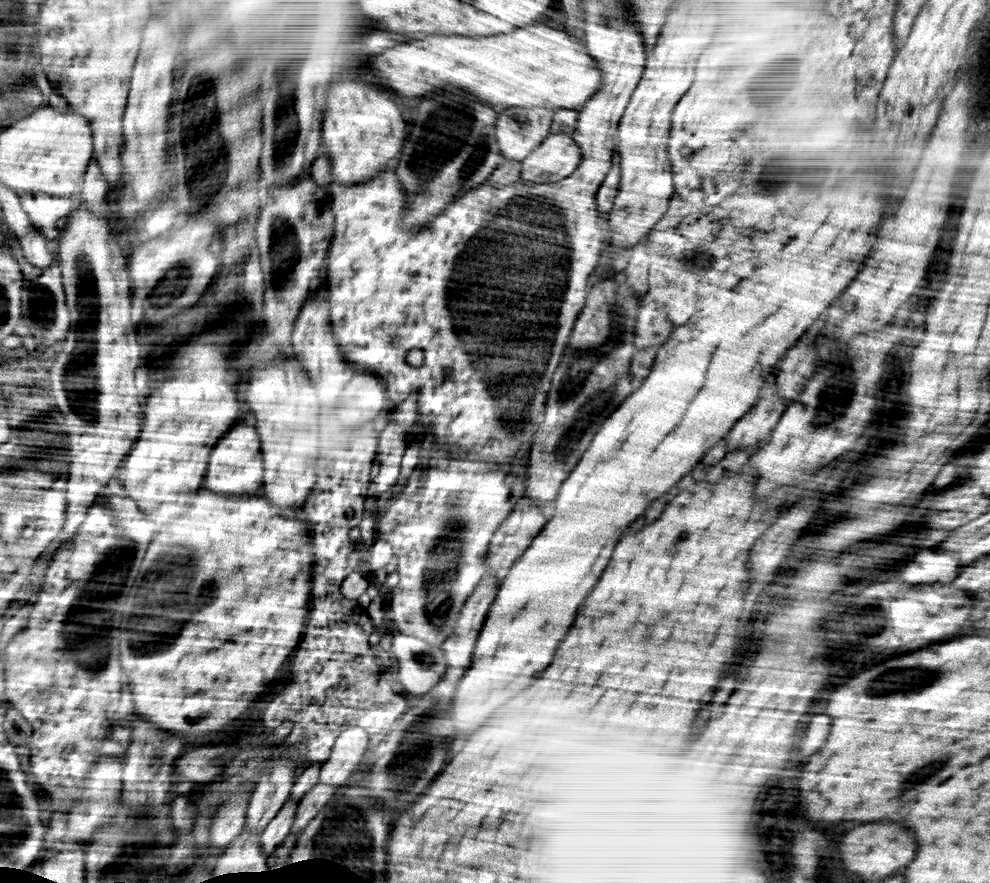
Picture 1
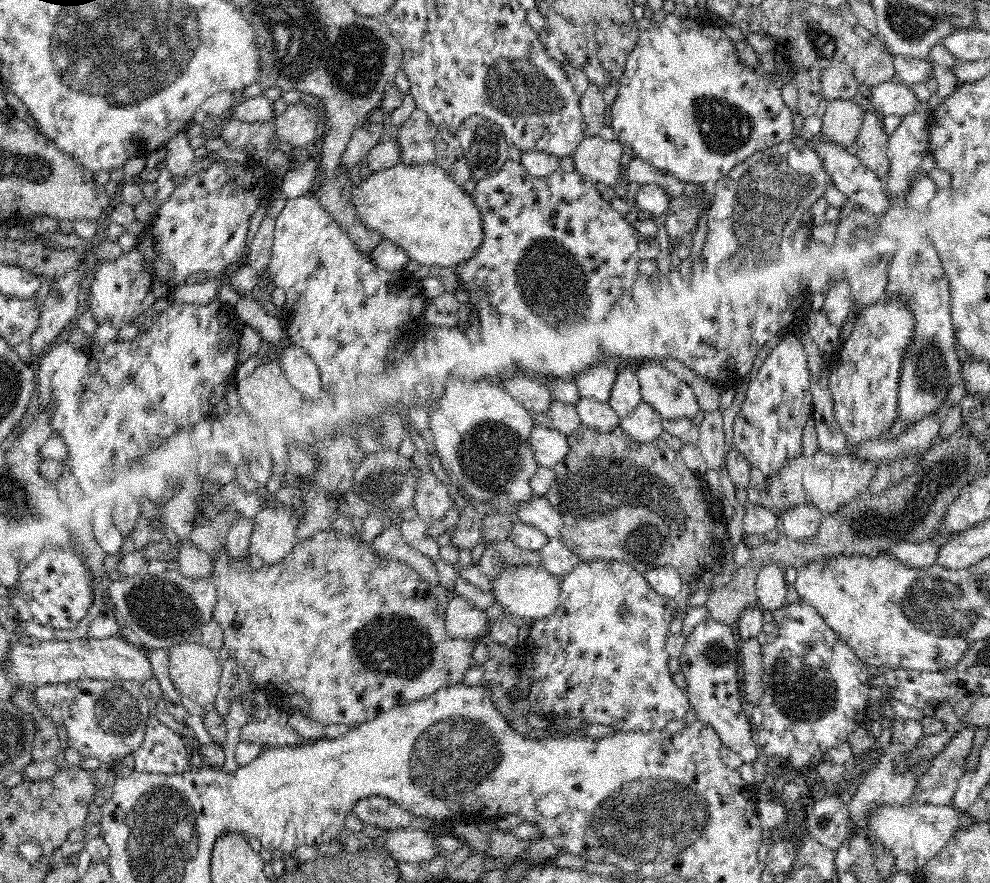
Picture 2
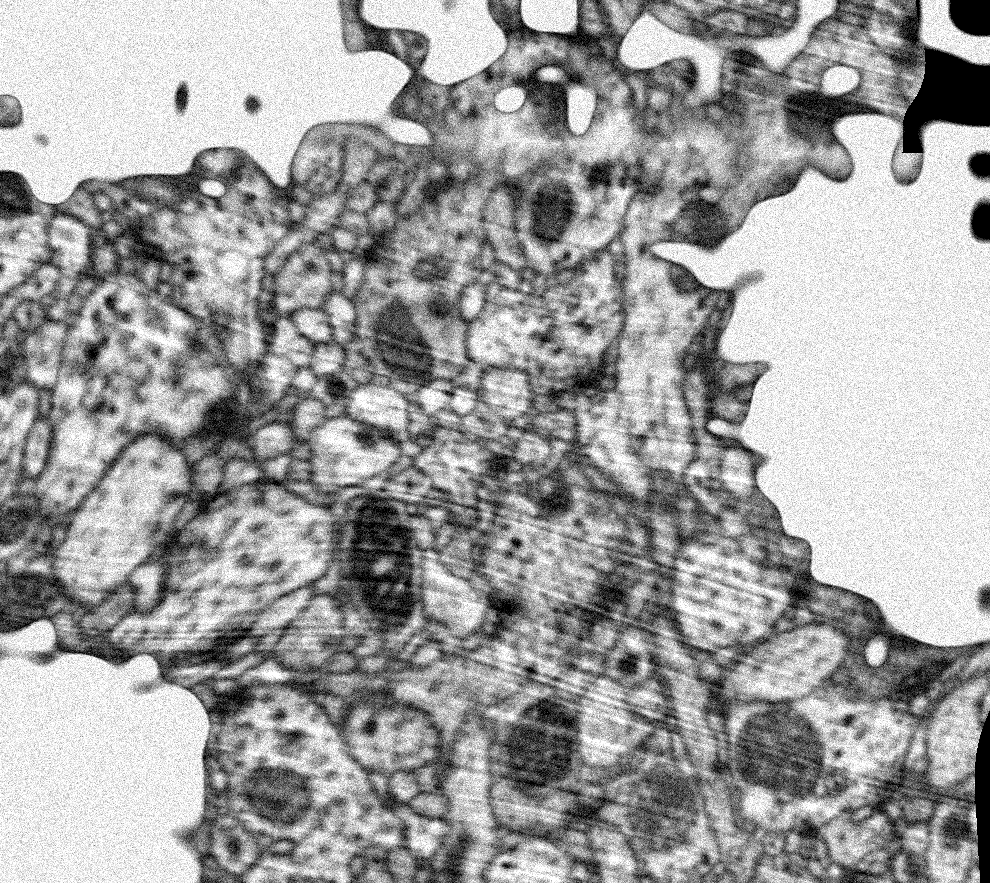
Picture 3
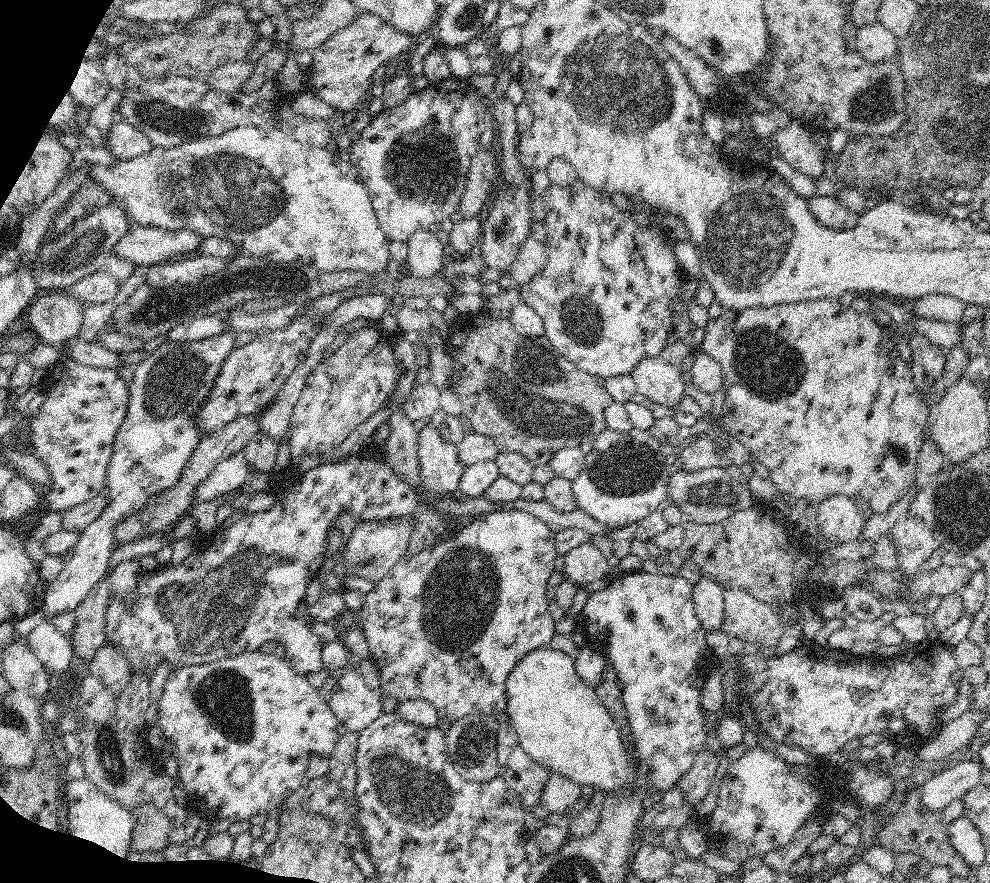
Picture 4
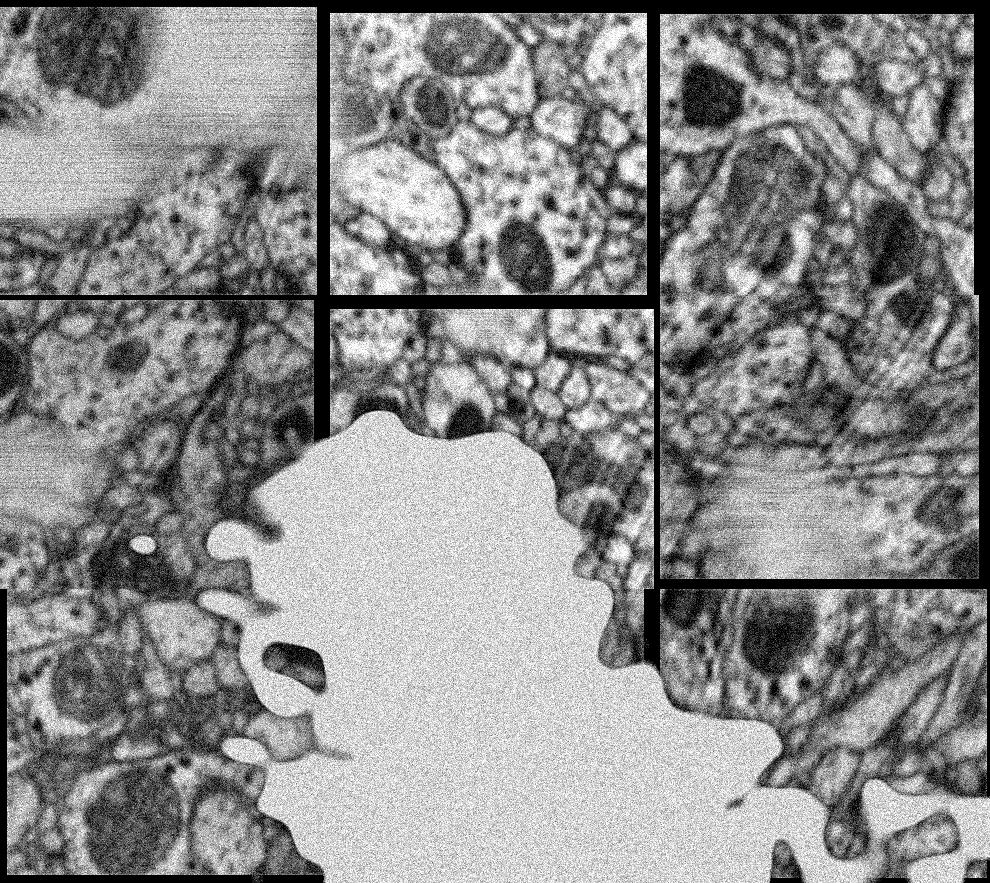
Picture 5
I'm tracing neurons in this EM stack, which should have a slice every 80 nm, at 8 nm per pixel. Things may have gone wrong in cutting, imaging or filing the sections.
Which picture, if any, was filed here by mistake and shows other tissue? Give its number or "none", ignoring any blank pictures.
1

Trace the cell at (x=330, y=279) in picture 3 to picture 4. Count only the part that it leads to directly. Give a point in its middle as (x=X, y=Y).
(x=440, y=472)

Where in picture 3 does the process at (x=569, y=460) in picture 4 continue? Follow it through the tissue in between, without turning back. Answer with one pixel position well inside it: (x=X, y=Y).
(x=381, y=406)

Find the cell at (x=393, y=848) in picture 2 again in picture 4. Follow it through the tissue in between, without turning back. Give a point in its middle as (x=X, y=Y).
(x=795, y=146)

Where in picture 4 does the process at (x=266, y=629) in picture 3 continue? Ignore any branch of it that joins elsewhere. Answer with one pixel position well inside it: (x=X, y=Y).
(x=707, y=596)

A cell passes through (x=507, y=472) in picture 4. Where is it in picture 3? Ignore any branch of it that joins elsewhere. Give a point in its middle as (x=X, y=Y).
(x=326, y=358)

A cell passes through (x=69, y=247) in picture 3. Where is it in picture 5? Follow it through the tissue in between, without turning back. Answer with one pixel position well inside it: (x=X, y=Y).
(x=640, y=167)

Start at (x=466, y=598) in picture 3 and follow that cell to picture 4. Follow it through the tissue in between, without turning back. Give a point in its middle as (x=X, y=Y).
(x=840, y=518)

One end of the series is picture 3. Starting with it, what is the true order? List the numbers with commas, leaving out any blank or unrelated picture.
3, 5, 2, 4

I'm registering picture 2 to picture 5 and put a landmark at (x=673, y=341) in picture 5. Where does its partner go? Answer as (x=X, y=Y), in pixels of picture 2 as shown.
(x=712, y=361)

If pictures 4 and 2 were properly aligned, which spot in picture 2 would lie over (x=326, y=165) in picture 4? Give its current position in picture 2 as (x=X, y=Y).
(x=880, y=657)

